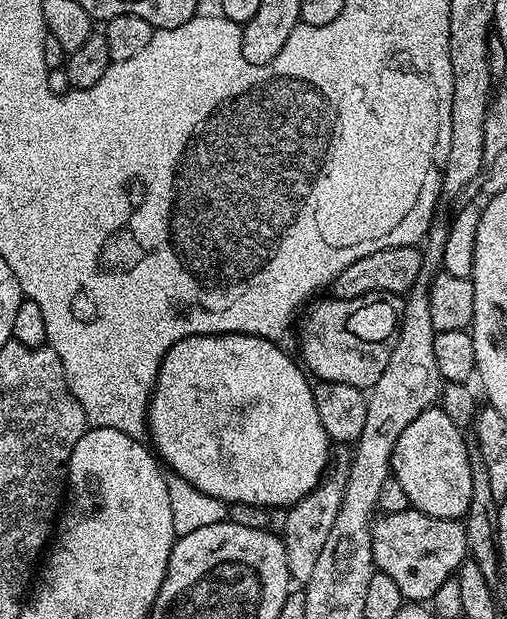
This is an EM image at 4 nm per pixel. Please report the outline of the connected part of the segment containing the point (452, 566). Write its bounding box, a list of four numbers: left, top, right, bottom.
[372,507,468,603]

